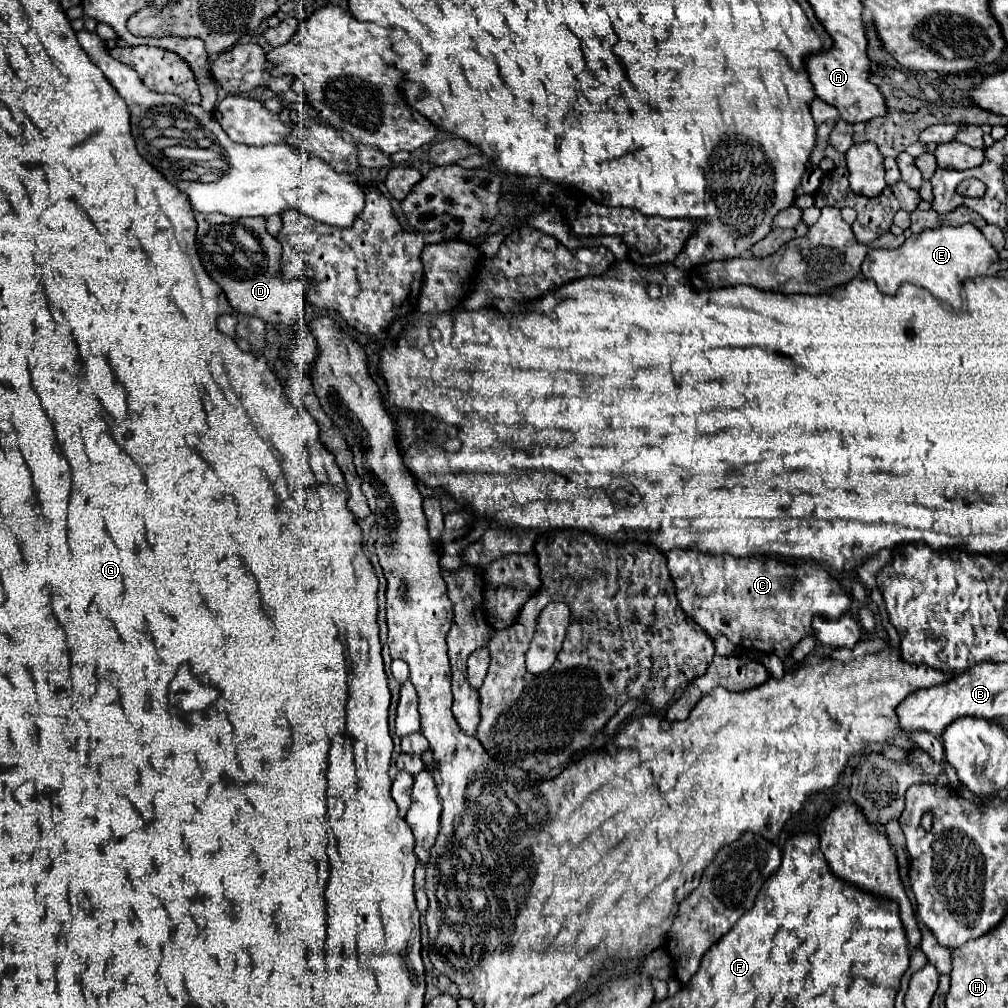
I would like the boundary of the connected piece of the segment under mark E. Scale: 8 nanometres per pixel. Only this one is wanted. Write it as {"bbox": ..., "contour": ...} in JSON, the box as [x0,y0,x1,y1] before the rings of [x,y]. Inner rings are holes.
{"bbox":[863,224,1007,310],"contour":[[[963,224],[963,226],[939,226],[939,228],[935,228],[935,230],[925,230],[925,232],[921,232],[921,234],[909,236],[909,238],[907,238],[899,248],[895,248],[895,250],[883,250],[883,248],[869,250],[869,254],[867,254],[865,262],[863,262],[863,276],[865,276],[867,280],[873,280],[873,282],[879,286],[879,290],[885,292],[885,294],[895,294],[897,288],[899,288],[903,282],[909,282],[909,284],[927,288],[935,298],[939,298],[941,302],[945,302],[945,304],[949,304],[951,308],[957,310],[957,308],[961,308],[961,288],[963,288],[963,280],[971,280],[971,278],[977,278],[977,276],[995,276],[995,274],[1001,270],[1001,264],[1007,264],[1007,262],[1001,262],[1001,260],[999,260],[999,256],[997,256],[997,252],[993,250],[993,246],[989,246],[989,242],[985,240],[985,236],[983,236],[975,226],[971,226],[971,224]]]}

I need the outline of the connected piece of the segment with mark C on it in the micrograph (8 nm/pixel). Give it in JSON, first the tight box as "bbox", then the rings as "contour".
{"bbox":[667,550,851,658],"contour":[[[669,550],[667,564],[671,578],[677,588],[679,606],[689,614],[703,630],[709,630],[711,636],[727,636],[733,644],[743,648],[753,648],[759,652],[771,652],[779,658],[787,658],[791,648],[801,638],[811,635],[811,623],[815,614],[841,616],[849,610],[851,598],[841,590],[841,586],[817,564],[791,564],[779,562],[773,556],[745,556],[735,558],[731,554],[723,554],[721,560],[715,554],[701,554],[699,550]]]}

